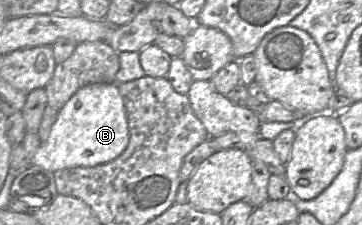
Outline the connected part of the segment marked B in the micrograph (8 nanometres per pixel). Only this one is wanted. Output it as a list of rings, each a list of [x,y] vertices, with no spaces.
[[[97,83],[78,89],[57,115],[49,137],[31,160],[32,165],[55,172],[71,167],[93,167],[120,156],[129,143],[129,127],[118,84]]]

